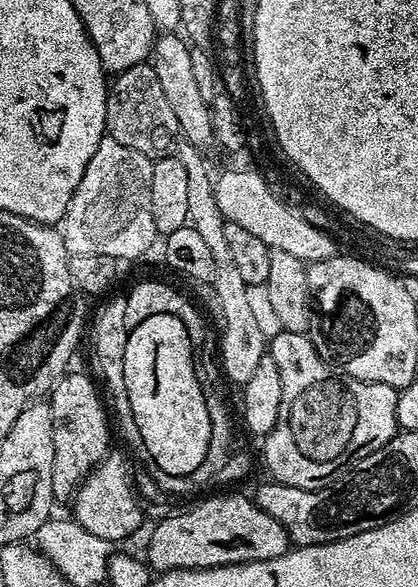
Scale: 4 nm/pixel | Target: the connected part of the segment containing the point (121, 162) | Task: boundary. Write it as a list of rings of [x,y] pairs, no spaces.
[[[104,135],[102,142],[98,142],[98,150],[94,150],[94,158],[86,162],[86,174],[82,174],[82,182],[78,184],[78,190],[74,192],[74,198],[70,202],[68,212],[62,221],[62,231],[64,234],[64,245],[69,256],[81,256],[90,254],[91,256],[109,256],[117,262],[124,260],[136,260],[139,256],[144,256],[152,248],[152,243],[157,243],[158,233],[154,226],[154,214],[150,214],[150,174],[152,173],[152,159],[146,154],[138,154],[138,150],[130,150],[130,146],[122,146],[114,137]]]

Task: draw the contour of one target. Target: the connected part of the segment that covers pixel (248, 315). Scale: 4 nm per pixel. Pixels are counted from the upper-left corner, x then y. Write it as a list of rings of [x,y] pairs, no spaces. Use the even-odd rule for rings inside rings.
[[[223,227],[200,228],[206,246],[210,246],[210,254],[214,254],[216,273],[210,282],[210,288],[216,295],[216,304],[220,307],[220,364],[224,367],[224,376],[230,383],[243,386],[250,382],[254,370],[258,370],[258,362],[266,354],[266,336],[264,328],[252,309],[252,300],[248,297],[250,286],[242,282],[242,274],[238,274],[238,266],[234,266],[234,258],[230,258],[230,246],[226,246],[226,234]]]

